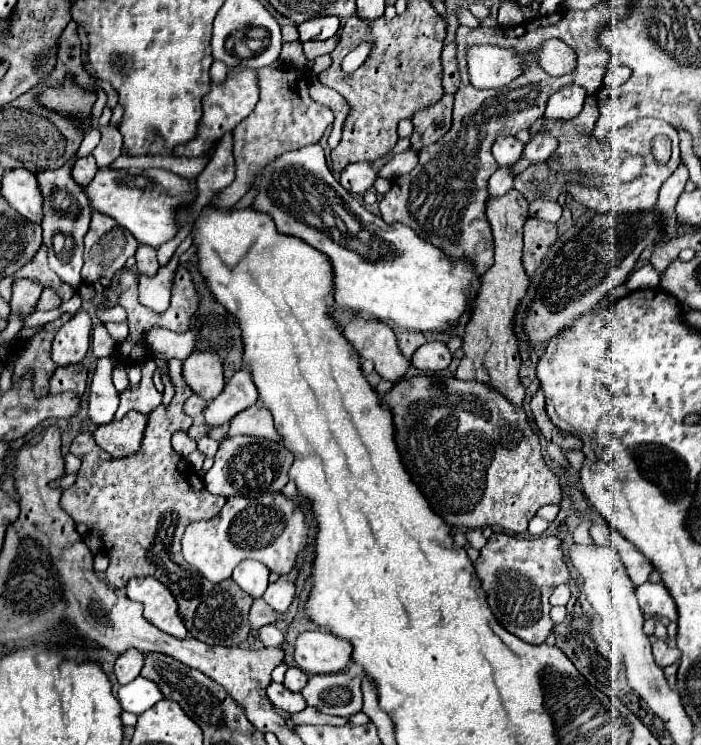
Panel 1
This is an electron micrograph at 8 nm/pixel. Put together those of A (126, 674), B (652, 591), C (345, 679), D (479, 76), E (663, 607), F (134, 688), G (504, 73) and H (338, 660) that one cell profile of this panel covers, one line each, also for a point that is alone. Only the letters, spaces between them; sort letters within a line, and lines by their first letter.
A
B E
C
D G
F
H

